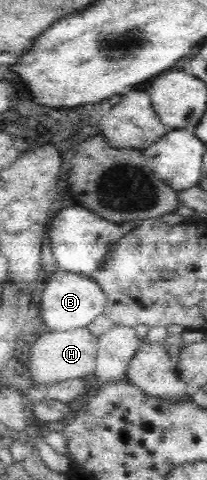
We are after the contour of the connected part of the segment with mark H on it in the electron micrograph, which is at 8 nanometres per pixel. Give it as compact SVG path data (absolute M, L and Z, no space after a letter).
M75 329L75 331L53 331L53 333L45 333L41 335L33 345L31 345L31 357L25 357L29 359L29 365L25 365L30 376L32 377L32 386L47 387L47 385L55 385L66 379L76 378L79 376L92 377L95 366L96 366L96 355L97 355L97 339L87 331L87 329Z

